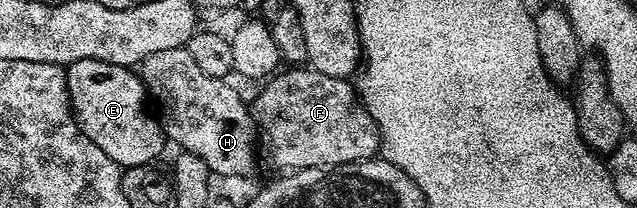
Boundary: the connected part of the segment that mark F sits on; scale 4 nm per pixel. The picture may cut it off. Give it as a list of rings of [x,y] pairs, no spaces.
[[[289,67],[287,71],[278,72],[276,76],[268,82],[269,86],[262,91],[257,97],[257,109],[259,114],[259,125],[265,129],[269,129],[269,153],[273,156],[273,161],[277,165],[282,165],[282,170],[296,171],[298,169],[310,169],[311,167],[319,167],[320,165],[342,165],[343,163],[355,163],[356,161],[370,160],[378,152],[379,149],[379,130],[374,124],[374,120],[363,112],[363,105],[355,96],[354,86],[343,77],[332,77],[331,75],[323,75],[319,71],[308,67]]]

